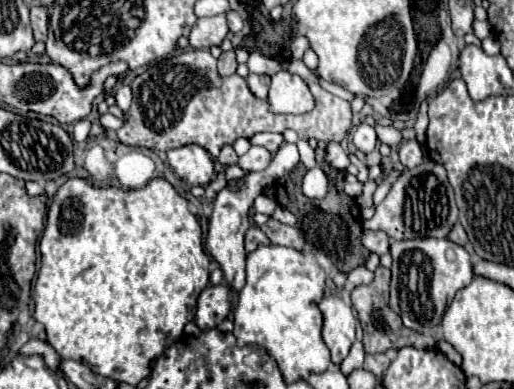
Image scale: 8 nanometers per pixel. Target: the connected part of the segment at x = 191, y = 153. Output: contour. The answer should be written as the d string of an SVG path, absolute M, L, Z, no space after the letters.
M187 144L167 152L167 164L189 184L205 186L213 176L213 158L201 146Z

